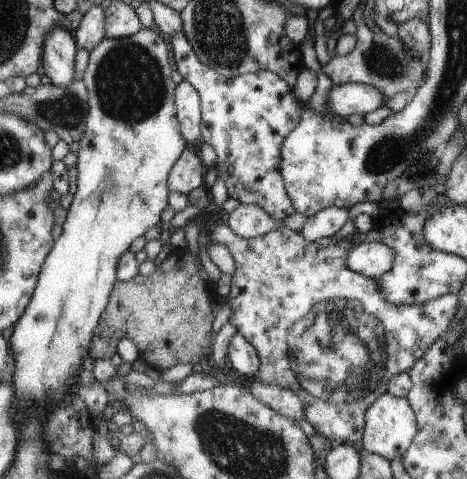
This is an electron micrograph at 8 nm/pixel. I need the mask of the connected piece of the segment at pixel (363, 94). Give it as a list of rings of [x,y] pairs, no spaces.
[[[344,83],[330,89],[329,107],[332,114],[347,118],[354,113],[367,115],[386,104],[384,95],[366,83]]]

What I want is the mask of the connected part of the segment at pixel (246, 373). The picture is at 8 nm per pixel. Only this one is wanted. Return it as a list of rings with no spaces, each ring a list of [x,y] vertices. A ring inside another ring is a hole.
[[[240,333],[234,334],[228,347],[228,362],[246,378],[253,378],[259,369],[261,358],[256,348]]]

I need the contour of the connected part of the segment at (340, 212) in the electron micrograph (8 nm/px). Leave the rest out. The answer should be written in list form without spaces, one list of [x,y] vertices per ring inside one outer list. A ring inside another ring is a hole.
[[[329,206],[312,215],[311,217],[308,217],[300,234],[310,242],[326,236],[328,238],[332,238],[334,233],[338,232],[338,230],[340,230],[344,224],[348,222],[348,220],[350,220],[348,207]]]

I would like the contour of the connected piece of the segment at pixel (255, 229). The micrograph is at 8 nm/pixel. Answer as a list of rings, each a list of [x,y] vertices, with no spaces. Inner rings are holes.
[[[240,203],[228,216],[227,224],[238,236],[251,239],[276,228],[276,221],[263,208]]]

